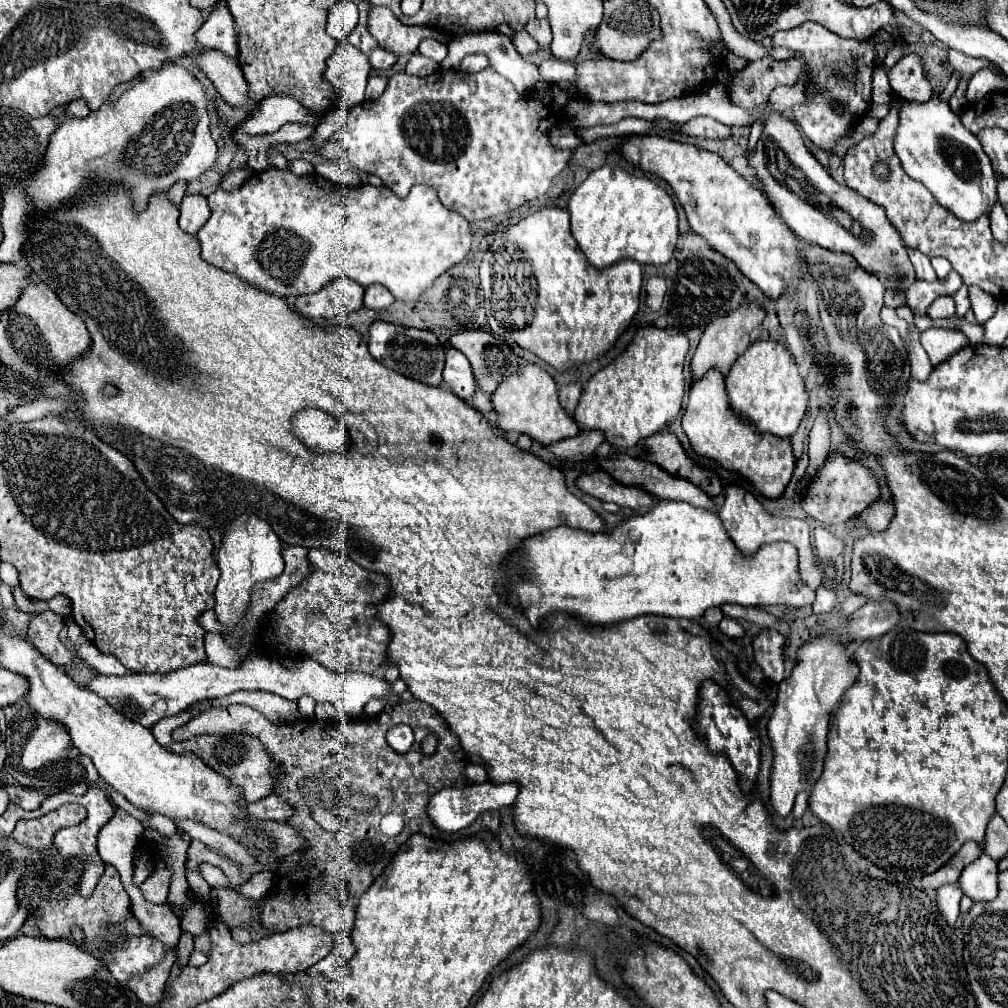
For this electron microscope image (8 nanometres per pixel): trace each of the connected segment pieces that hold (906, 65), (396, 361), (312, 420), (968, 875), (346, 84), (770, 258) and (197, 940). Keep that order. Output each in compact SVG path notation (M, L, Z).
M907 54L887 72L889 84L899 98L927 102L927 96L933 94L933 86L923 72L919 56Z
M373 322L369 328L369 352L377 362L383 366L393 368L399 374L405 374L423 384L441 384L443 382L443 362L445 362L445 348L441 348L437 336L427 330L405 328L391 322Z
M317 408L299 410L299 414L293 416L291 426L293 426L293 434L309 450L315 450L317 454L319 452L345 452L351 442L347 426L341 420Z
M983 854L979 860L975 860L963 870L959 884L963 888L963 894L969 896L973 902L987 902L997 898L999 892L997 876L999 876L999 862Z
M341 42L337 52L327 60L325 78L343 94L345 106L357 106L365 100L367 78L371 74L369 58L351 46L349 42Z
M655 132L643 134L643 136L631 136L621 144L621 154L633 162L635 166L639 166L645 174L655 174L661 180L665 180L673 192L679 196L679 202L687 214L687 220L691 224L691 228L707 238L707 242L711 242L711 246L715 246L715 250L719 250L719 254L735 260L735 264L739 266L739 270L743 270L743 274L755 282L769 298L779 298L783 288L789 286L793 280L801 282L801 262L829 262L829 264L843 264L845 268L855 268L855 262L849 254L843 252L831 252L825 250L821 246L815 244L803 244L775 214L773 206L769 204L769 200L763 196L763 192L759 192L757 188L753 188L741 174L737 174L719 154L703 150L699 146L693 144L683 144L683 142L675 142L669 140L665 136L659 136Z
M205 930L203 934L199 934L199 936L193 936L193 944L195 944L195 950L199 950L199 952L203 952L205 956L211 952L211 938L209 938L209 932Z

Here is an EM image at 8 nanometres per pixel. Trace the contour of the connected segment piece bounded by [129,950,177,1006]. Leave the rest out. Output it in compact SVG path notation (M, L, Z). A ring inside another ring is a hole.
M167 950L165 952L165 960L161 960L155 968L147 970L145 974L137 974L129 980L129 986L131 990L139 996L139 1000L147 1006L155 1006L163 1000L163 988L165 988L165 982L169 978L169 972L171 972L171 966L175 962L177 954L175 950Z

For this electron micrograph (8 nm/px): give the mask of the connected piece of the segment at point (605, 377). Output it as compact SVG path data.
M653 322L639 326L627 348L589 378L573 418L581 430L603 430L607 442L617 450L631 448L641 438L663 430L681 410L687 352L689 338L683 332L659 328Z

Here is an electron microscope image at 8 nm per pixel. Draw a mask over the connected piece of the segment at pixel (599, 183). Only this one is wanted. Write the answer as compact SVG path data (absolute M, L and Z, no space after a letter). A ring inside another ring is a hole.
M603 166L593 170L571 194L567 210L579 248L597 268L607 268L623 258L631 258L641 266L663 266L671 260L679 238L677 210L667 190L647 176L637 176L621 168Z

